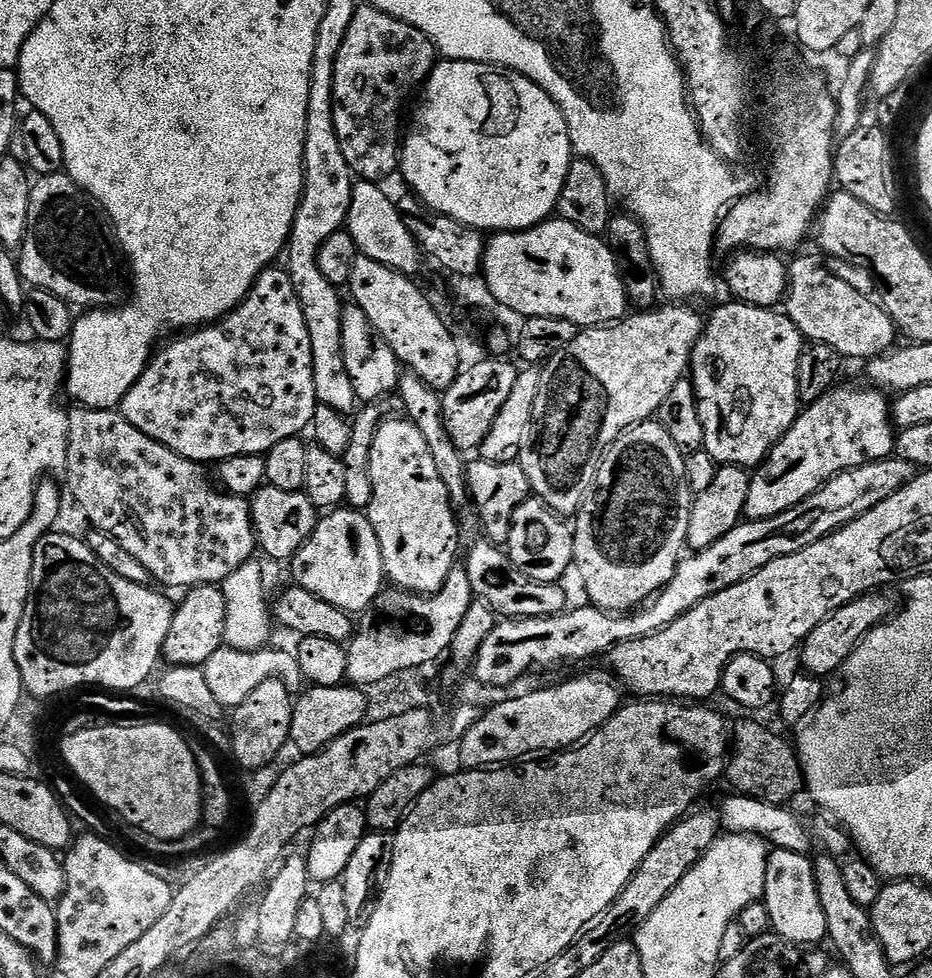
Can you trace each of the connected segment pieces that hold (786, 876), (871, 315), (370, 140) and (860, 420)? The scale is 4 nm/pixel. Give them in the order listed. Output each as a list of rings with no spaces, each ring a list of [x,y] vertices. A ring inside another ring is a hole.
[[[778,848],[768,853],[768,861],[766,862],[766,886],[764,887],[763,902],[766,910],[770,910],[770,918],[772,919],[772,928],[776,935],[783,936],[785,940],[789,940],[792,944],[799,944],[801,946],[816,946],[819,945],[819,940],[822,941],[827,937],[828,927],[826,926],[826,914],[822,914],[822,902],[818,902],[818,886],[816,885],[816,873],[814,871],[814,864],[811,859],[803,852],[795,852],[794,850],[786,850],[785,848]]]
[[[800,256],[796,261],[788,264],[786,315],[794,322],[794,326],[798,326],[800,335],[805,341],[830,346],[842,358],[848,359],[849,356],[852,360],[867,362],[873,360],[875,356],[883,356],[885,352],[892,351],[897,343],[896,323],[890,318],[890,314],[885,310],[883,304],[877,302],[873,297],[872,300],[866,293],[859,292],[850,281],[835,276],[816,256]]]
[[[371,2],[357,7],[350,21],[350,30],[346,30],[346,39],[338,58],[334,62],[334,130],[338,130],[338,142],[342,145],[342,154],[357,177],[364,182],[384,182],[387,176],[396,176],[400,167],[400,111],[412,91],[419,89],[427,81],[428,75],[438,63],[436,43],[422,30],[378,10]]]
[[[875,386],[868,388],[833,387],[822,398],[807,405],[797,416],[790,431],[775,444],[768,453],[768,459],[759,465],[750,476],[750,494],[746,494],[744,516],[748,520],[765,520],[774,518],[810,498],[830,478],[839,472],[869,464],[875,460],[889,459],[896,450],[897,429],[894,427],[890,400],[881,389]]]

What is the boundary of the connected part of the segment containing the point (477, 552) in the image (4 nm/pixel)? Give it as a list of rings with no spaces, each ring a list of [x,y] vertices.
[[[481,538],[468,552],[466,561],[473,597],[484,600],[496,613],[497,617],[509,620],[542,618],[557,616],[569,607],[568,596],[564,593],[564,584],[547,584],[530,578],[525,572],[514,566],[503,547],[497,546],[487,538]]]

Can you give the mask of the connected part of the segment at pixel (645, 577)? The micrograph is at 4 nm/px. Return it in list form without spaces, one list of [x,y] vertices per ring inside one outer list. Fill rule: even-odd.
[[[659,422],[634,424],[608,447],[592,491],[574,517],[572,558],[591,603],[607,612],[631,612],[652,599],[674,578],[688,542],[692,491],[686,478],[686,456],[674,446]]]

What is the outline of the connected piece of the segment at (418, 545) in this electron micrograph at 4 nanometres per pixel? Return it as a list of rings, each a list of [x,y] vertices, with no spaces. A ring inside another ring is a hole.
[[[389,418],[376,431],[374,446],[370,450],[370,482],[372,500],[366,515],[370,526],[374,526],[374,534],[378,534],[378,546],[382,546],[385,577],[405,592],[431,594],[442,590],[446,578],[458,564],[456,547],[460,544],[460,528],[456,525],[457,513],[448,497],[446,482],[442,482],[438,474],[434,454],[430,454],[430,446],[422,430],[418,430],[411,420]]]

